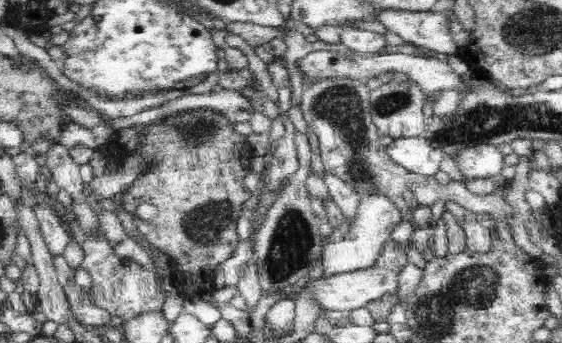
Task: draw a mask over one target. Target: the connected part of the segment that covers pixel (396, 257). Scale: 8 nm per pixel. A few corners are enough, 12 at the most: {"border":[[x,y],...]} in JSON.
{"border":[[390,238],[366,269],[305,279],[324,310],[347,315],[399,290],[407,261]]}

